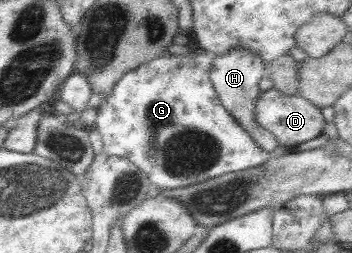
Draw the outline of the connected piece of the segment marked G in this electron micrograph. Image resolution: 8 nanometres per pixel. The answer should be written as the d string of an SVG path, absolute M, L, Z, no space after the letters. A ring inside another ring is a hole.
M187 45L187 47L193 51L191 55L187 55L186 57L177 57L173 55L159 57L146 62L145 64L140 64L137 68L122 74L121 78L114 83L109 96L96 107L96 118L93 126L91 126L99 133L103 153L125 158L126 161L134 164L148 178L151 186L160 188L161 190L181 188L197 184L198 182L214 179L223 174L253 168L263 164L271 155L268 152L261 150L259 146L253 142L253 139L247 134L247 132L241 128L241 125L225 110L225 107L221 106L209 80L211 61L213 60L214 54L201 51L194 45Z

